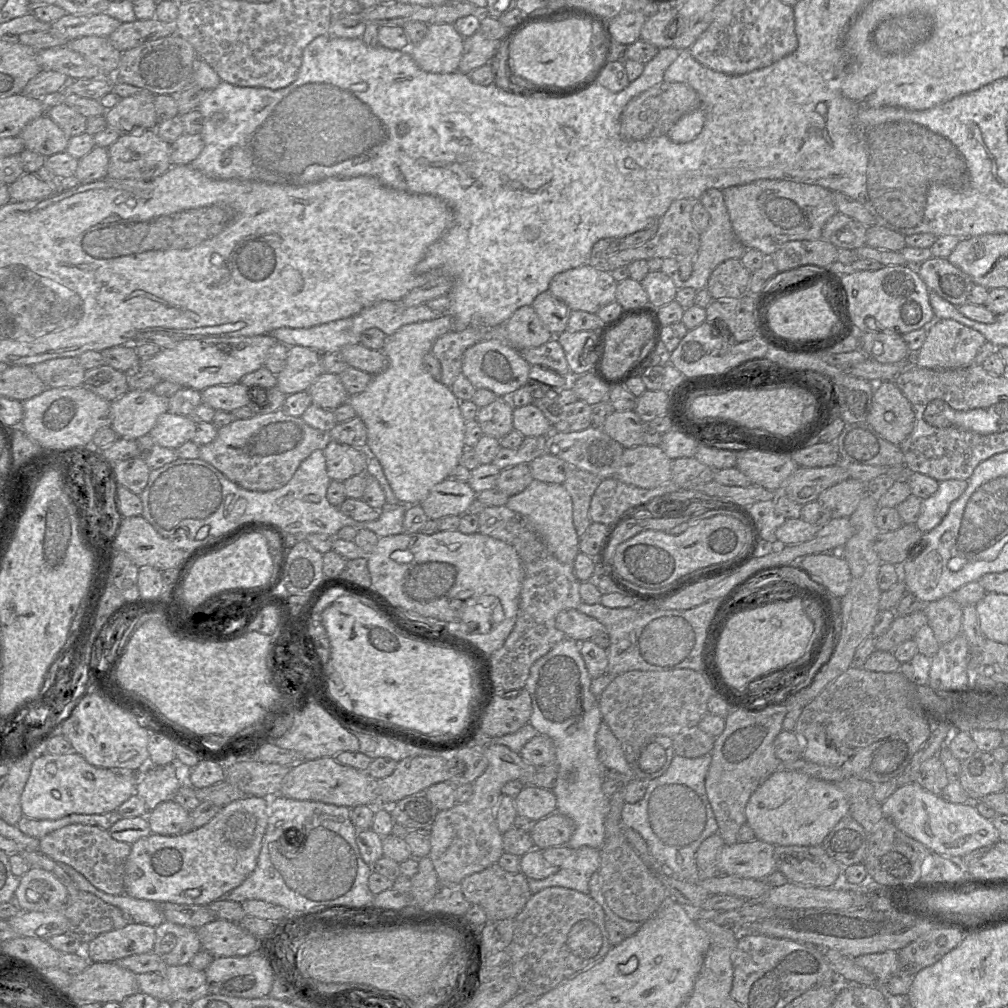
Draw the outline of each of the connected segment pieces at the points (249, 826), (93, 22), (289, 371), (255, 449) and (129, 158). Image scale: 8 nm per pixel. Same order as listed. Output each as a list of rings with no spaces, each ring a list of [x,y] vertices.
[[[248,796],[221,808],[204,826],[183,835],[152,834],[131,844],[124,893],[136,899],[209,905],[238,887],[255,869],[268,824],[270,798]]]
[[[67,13],[51,25],[52,28],[72,41],[84,36],[108,37],[121,24],[121,21],[105,13],[89,16]]]
[[[290,346],[286,365],[276,375],[276,387],[285,395],[307,391],[311,384],[323,374],[322,354],[304,346]]]
[[[282,409],[266,414],[256,414],[248,419],[235,419],[218,428],[215,439],[200,446],[200,459],[210,463],[229,480],[240,487],[266,492],[286,485],[299,465],[315,450],[323,450],[332,441],[329,431],[322,431],[308,425],[300,416],[287,415]]]
[[[142,130],[137,133],[122,134],[107,148],[109,165],[107,176],[109,179],[135,179],[150,181],[171,168],[171,145],[162,140],[155,130]]]

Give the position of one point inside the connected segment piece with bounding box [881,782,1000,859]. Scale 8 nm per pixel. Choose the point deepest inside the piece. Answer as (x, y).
(952, 830)

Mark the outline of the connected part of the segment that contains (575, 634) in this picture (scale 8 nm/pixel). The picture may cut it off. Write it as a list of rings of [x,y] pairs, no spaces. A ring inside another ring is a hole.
[[[567,609],[558,613],[556,627],[578,643],[590,640],[598,633],[605,632],[606,628],[598,620],[579,612],[577,609]]]

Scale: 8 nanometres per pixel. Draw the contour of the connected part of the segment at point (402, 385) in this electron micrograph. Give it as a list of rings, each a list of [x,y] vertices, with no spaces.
[[[442,315],[433,320],[421,321],[401,326],[394,334],[386,336],[382,352],[388,358],[388,367],[373,375],[366,389],[358,394],[349,395],[346,402],[355,410],[367,428],[368,453],[376,457],[385,477],[401,504],[420,504],[432,488],[444,481],[450,472],[459,465],[460,457],[466,449],[466,420],[460,410],[460,401],[451,388],[436,380],[424,368],[423,358],[430,352],[434,342],[453,331],[453,317]]]

